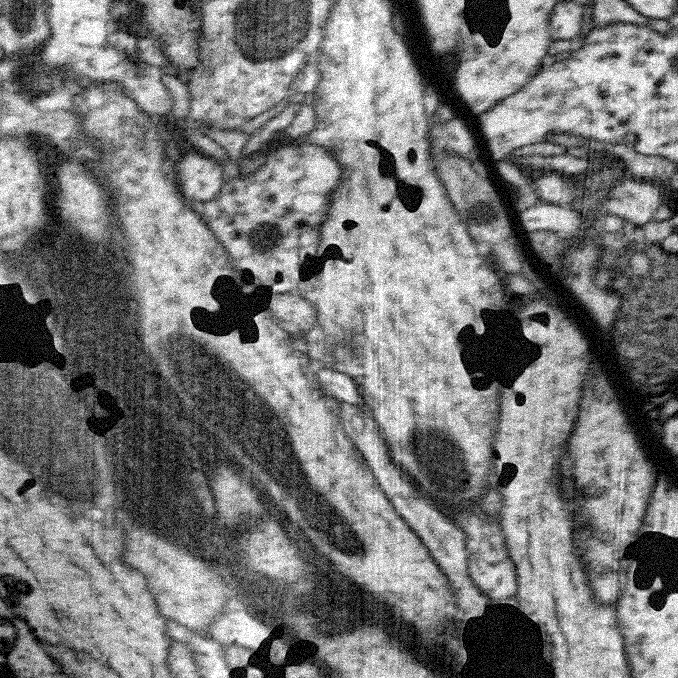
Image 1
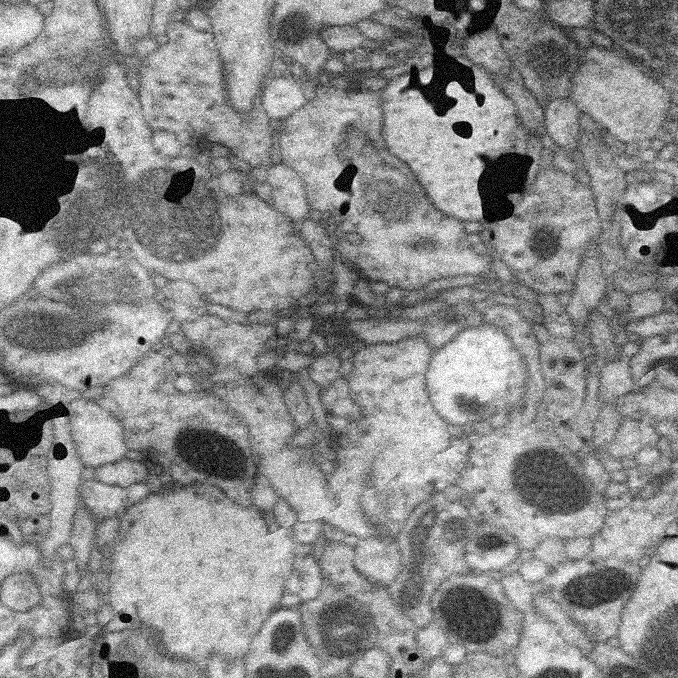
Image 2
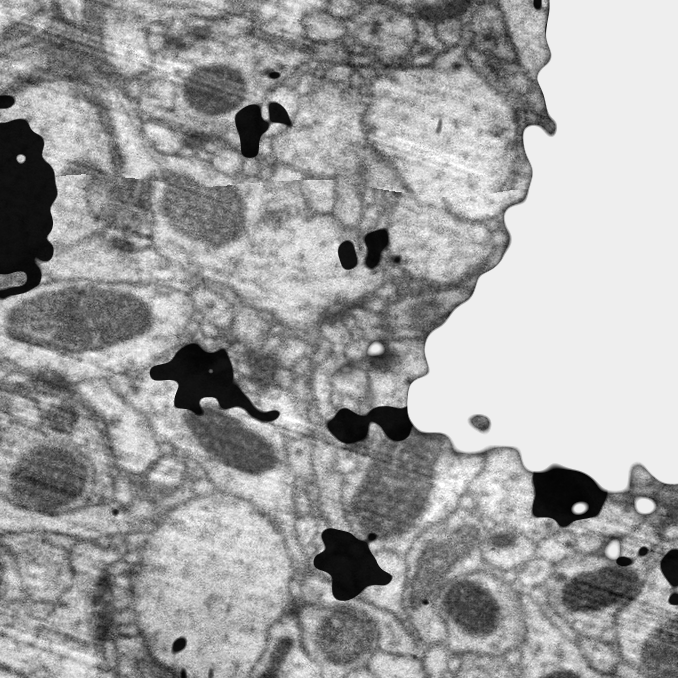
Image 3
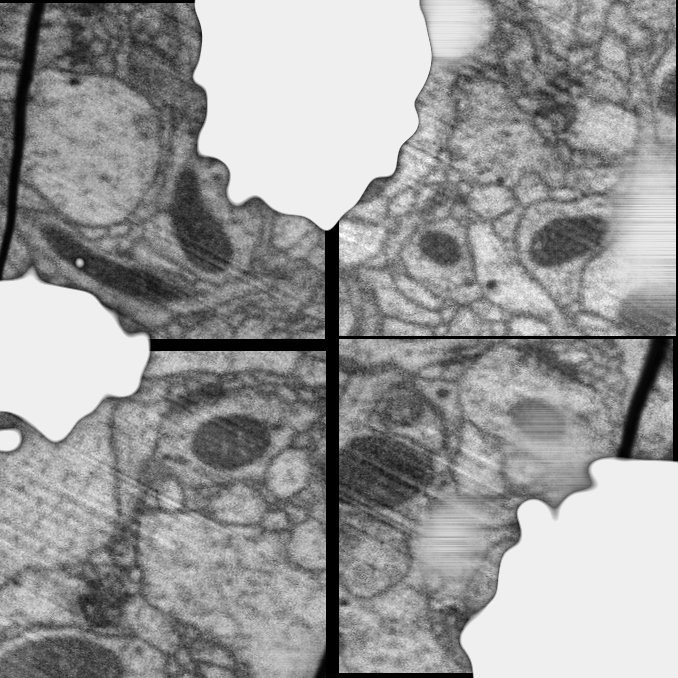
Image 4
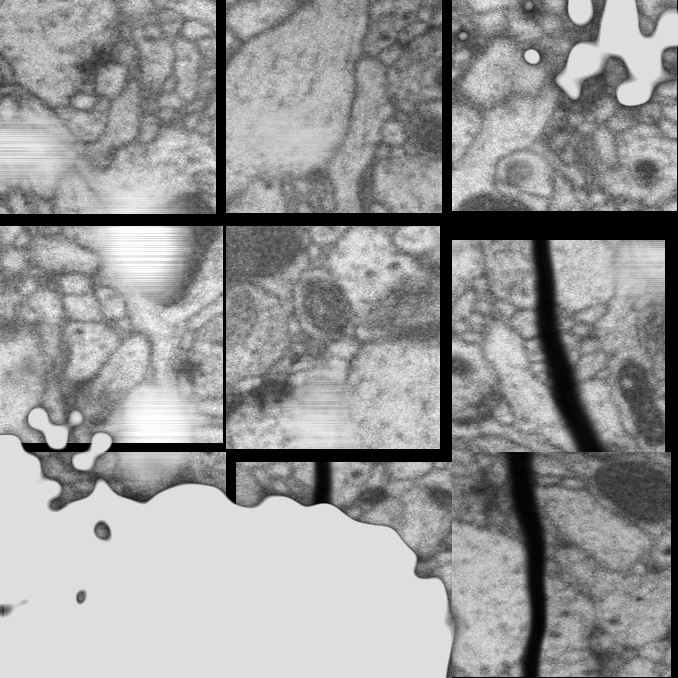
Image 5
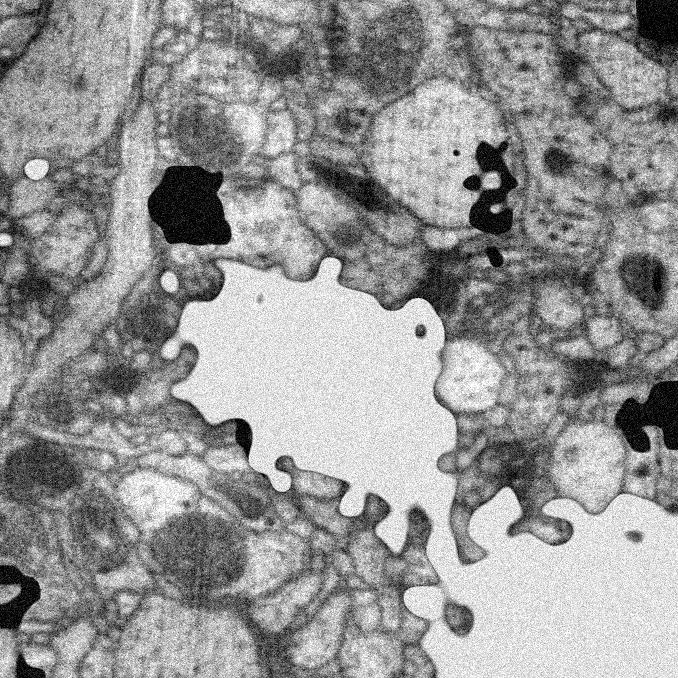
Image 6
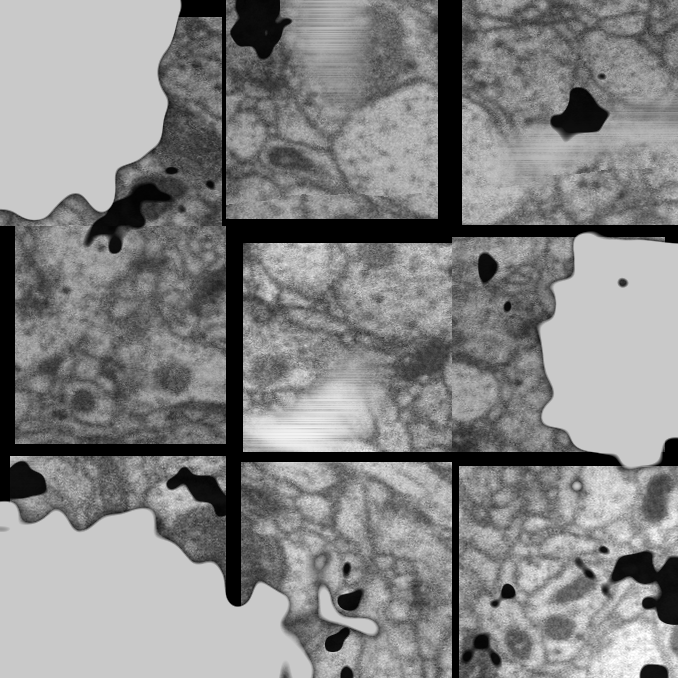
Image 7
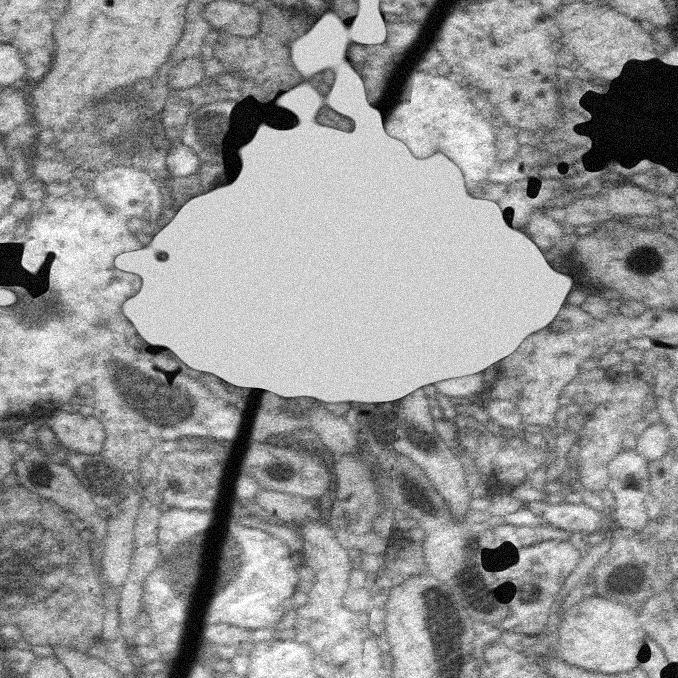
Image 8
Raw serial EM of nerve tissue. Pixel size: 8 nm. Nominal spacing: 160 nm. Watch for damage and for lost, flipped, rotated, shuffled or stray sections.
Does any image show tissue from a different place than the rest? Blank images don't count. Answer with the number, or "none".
1

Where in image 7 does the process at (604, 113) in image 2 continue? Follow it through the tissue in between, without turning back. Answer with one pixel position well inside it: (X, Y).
(632, 73)

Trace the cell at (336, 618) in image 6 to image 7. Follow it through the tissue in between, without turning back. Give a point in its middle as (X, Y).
(334, 668)

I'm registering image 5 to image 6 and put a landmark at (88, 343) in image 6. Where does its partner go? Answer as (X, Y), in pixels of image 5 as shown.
(544, 101)

